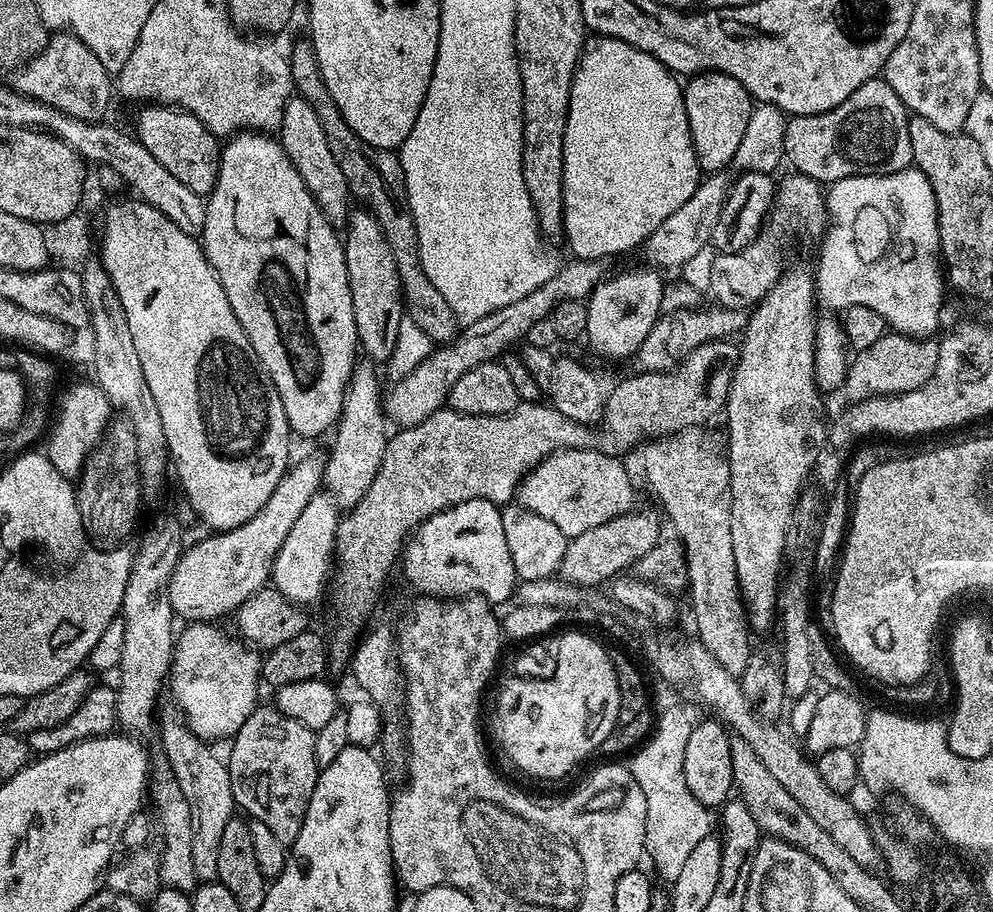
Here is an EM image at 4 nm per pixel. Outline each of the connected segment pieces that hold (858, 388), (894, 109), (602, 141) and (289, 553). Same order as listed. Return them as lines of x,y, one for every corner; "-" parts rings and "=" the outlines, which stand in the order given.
889,330
882,338
878,338
878,342
874,342
874,346
869,346
867,350
855,353
851,357
848,373
844,376
842,392
843,395
849,396
849,401
859,402
875,396
897,396
903,392
918,390
918,386
922,386
922,382
926,382
926,378
930,378
930,374
934,374
936,363
938,363
938,343
935,339
904,336
900,332
=
883,78
871,80
858,86
858,90
854,90
846,102
834,106
834,110
809,116
788,116
784,125
784,160
792,163
799,175
813,182
821,180
824,186
851,176
881,176
900,172
903,168
913,167
909,115
898,94
890,90
=
618,38
589,39
570,86
570,106
562,142
562,236
568,239
571,255
577,260
603,261
604,256
639,249
682,202
691,198
701,179
702,169
690,138
681,81
662,66
658,58
626,42
618,42
=
318,494
310,498
310,502
306,502
306,510
302,510
298,522
294,522
294,530
286,534
286,542
282,542
282,550
278,550
270,580
293,604
307,606
323,596
325,599
326,589
330,584
330,573
334,568
337,523
336,505
327,495

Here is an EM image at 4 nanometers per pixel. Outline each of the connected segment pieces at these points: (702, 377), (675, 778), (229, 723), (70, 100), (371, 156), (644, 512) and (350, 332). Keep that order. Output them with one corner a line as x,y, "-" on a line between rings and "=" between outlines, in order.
731,339
711,340
665,372
641,372
622,381
607,393
604,402
603,447
612,454
624,454
661,436
673,436
688,428
707,425
725,411
730,382
734,378
739,347
=
668,708
661,716
657,715
654,727
647,740
631,753
630,767
634,782
642,786
642,794
646,794
646,842
644,851
647,859
652,859
661,876
666,882
674,881
682,871
686,858
694,851
694,846
702,842
702,838
713,835
714,816
713,813
690,794
690,786
686,786
686,776
682,774
682,758
686,758
686,741
690,739
690,730
693,721
680,708
=
192,622
187,625
188,629
183,633
179,633
176,647
174,649
174,655
172,657
172,671
170,673
170,688
172,684
172,692
175,703
181,710
184,711
184,721
188,723
188,728
193,734
202,741
213,742
212,740
220,740
225,738
231,738
235,736
236,731
242,726
242,722
246,722
246,718
250,718
250,714
255,708
258,707
258,701
256,700
260,696
260,688
262,689
262,656
259,651
250,650
249,645
245,641
237,638
231,631
223,632
222,629
216,628
215,623
212,622
=
57,31
49,35
48,45
35,58
11,73
10,87
30,99
54,106
79,120
103,121
108,112
108,103
114,97
114,80
98,62
94,50
86,46
71,32
=
307,39
300,40
293,46
292,52
288,56
288,65
292,75
292,87
295,95
306,98
310,106
314,109
314,114
318,114
318,122
322,122
322,130
326,134
326,142
330,146
330,154
334,154
334,162
342,170
346,177
349,193
361,200
363,207
371,212
372,216
382,226
382,234
386,234
386,242
390,242
390,254
394,254
394,266
398,266
398,278
400,279
400,289
404,291
404,310
407,319
412,320
412,324
428,340
433,340
433,345
443,346
452,343
453,338
458,334
458,321
456,315
450,310
450,302
438,294
438,289
430,278
426,278
426,270
422,270
422,262
418,254
418,230
414,226
412,212
408,208
408,195
406,194
406,178
400,165
399,155
395,151
370,146
370,142
362,142
354,130
342,118
342,110
334,106
334,98
330,98
330,90
326,90
326,82
322,82
322,70
318,70
318,58
314,54
311,43
=
655,507
642,508
622,514
618,518
610,518
610,522
602,522
602,526
586,530
586,534
571,537
560,563
559,575
563,580
568,584
577,584
585,590
592,590
600,586
596,584
607,585
613,578
627,573
640,558
650,553
662,535
662,516
=
255,130
237,132
221,147
218,182
214,186
212,195
207,197
206,203
208,209
202,247
210,266
216,271
216,277
222,282
222,290
226,290
226,298
230,298
230,310
234,310
234,318
242,322
242,330
246,330
246,338
250,338
250,346
254,346
254,354
258,354
260,365
268,371
268,377
272,379
278,390
278,398
282,398
282,410
286,410
289,429
295,435
297,432
300,436
320,436
328,427
329,431
339,421
352,370
358,363
354,306
350,302
350,282
346,274
346,258
341,237
337,229
333,228
332,223
322,214
318,202
314,202
306,182
302,182
302,174
294,170
294,162
290,162
279,139
263,132

